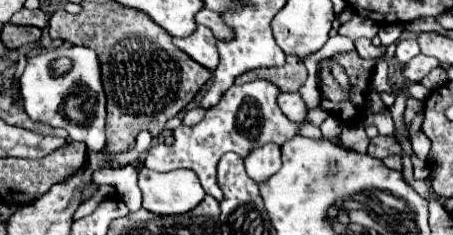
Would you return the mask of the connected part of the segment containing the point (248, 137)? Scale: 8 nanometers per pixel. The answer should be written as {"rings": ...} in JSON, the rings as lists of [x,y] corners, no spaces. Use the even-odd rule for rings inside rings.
{"rings":[[[251,81],[247,85],[233,85],[231,89],[225,91],[225,95],[221,97],[221,101],[217,105],[213,105],[211,109],[207,109],[205,117],[193,125],[181,125],[177,127],[177,131],[173,131],[173,143],[157,143],[153,145],[147,155],[143,165],[147,169],[153,171],[173,171],[173,169],[193,169],[205,189],[207,195],[213,195],[217,201],[223,199],[223,193],[217,185],[217,163],[223,157],[223,153],[227,151],[235,151],[237,155],[245,157],[255,143],[257,145],[265,145],[269,141],[283,145],[291,135],[295,135],[303,125],[307,125],[307,121],[291,121],[289,117],[285,117],[277,105],[277,97],[279,97],[279,87],[273,85],[271,81]]]}

